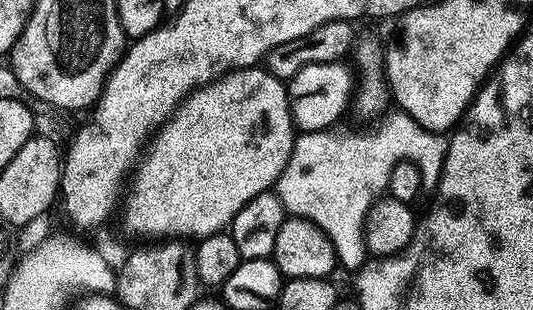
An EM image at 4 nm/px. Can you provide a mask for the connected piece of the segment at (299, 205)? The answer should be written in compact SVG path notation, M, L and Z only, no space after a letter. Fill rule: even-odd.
M401 110L392 112L381 119L382 126L376 132L364 136L334 136L335 133L328 130L295 135L292 154L276 185L280 202L286 207L290 216L311 220L316 226L320 226L320 230L324 230L324 234L328 234L338 255L339 265L343 269L346 267L357 270L368 259L365 234L366 215L371 204L376 200L381 200L389 189L392 166L396 166L396 162L401 160L411 160L423 174L441 173L444 166L447 137L441 132L433 132L420 126L420 122L416 122L407 112Z

